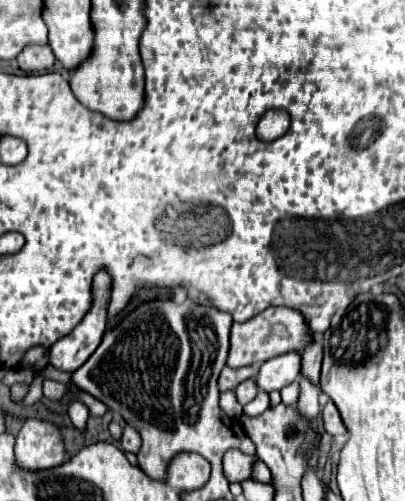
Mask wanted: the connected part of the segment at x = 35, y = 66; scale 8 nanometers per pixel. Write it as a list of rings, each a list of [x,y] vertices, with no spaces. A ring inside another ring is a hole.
[[[29,45],[17,55],[17,61],[23,71],[41,73],[51,69],[51,63],[55,61],[55,57],[49,45]]]

